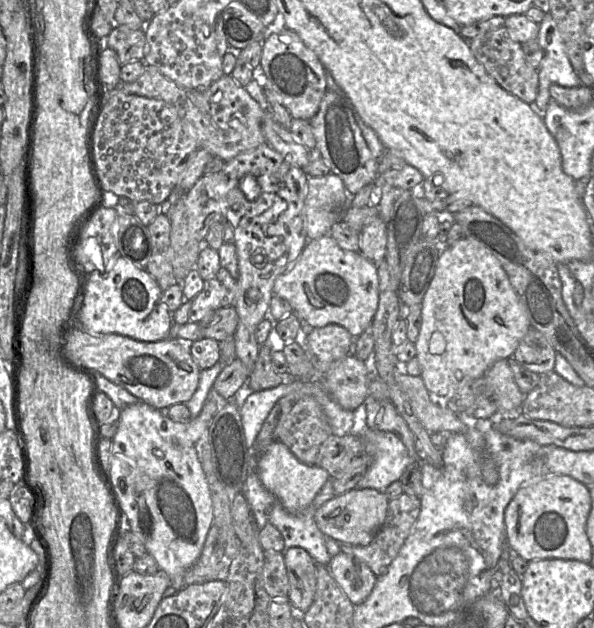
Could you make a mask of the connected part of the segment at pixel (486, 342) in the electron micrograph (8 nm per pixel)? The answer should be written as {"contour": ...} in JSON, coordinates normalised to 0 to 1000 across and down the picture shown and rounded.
{"contour":[[[793,379],[769,384],[739,408],[731,439],[709,482],[709,505],[709,522],[699,545],[709,602],[722,624],[754,635],[778,604],[808,602],[833,575],[860,568],[894,521],[877,476],[840,414]]]}

